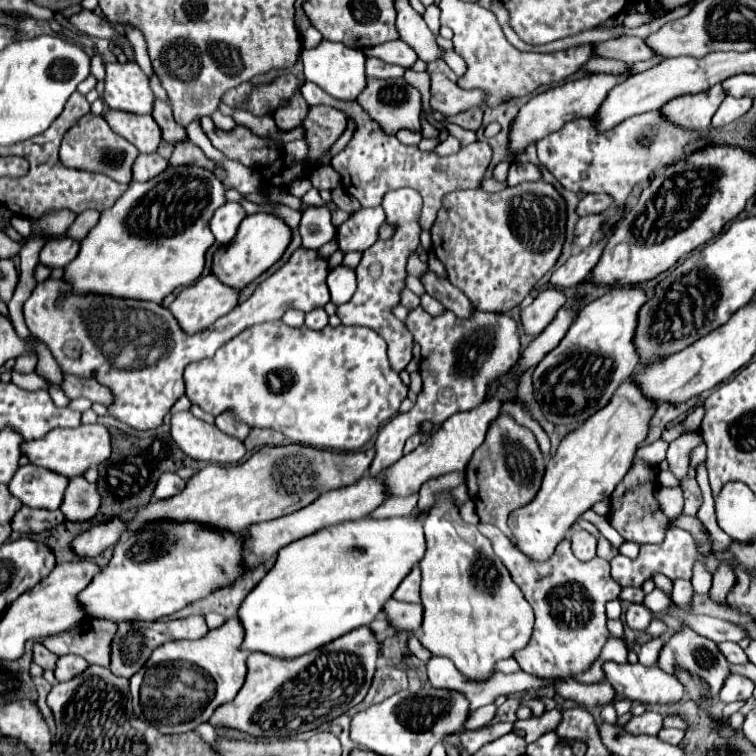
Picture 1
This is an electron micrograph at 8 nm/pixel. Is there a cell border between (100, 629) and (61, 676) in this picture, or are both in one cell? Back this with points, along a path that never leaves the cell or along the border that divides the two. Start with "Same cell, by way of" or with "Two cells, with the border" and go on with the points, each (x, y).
Two cells, with the border (57, 657), (68, 654), (75, 654), (84, 658), (84, 660), (88, 662), (89, 665)

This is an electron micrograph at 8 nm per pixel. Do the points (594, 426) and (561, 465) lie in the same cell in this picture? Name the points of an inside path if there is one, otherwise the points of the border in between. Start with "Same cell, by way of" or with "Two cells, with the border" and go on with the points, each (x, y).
Same cell, by way of (564, 464)

